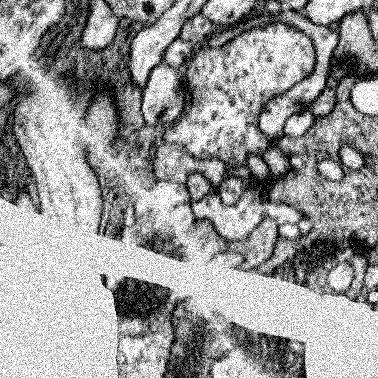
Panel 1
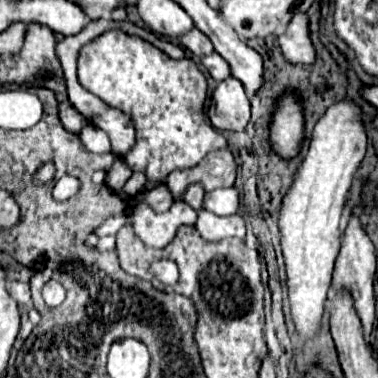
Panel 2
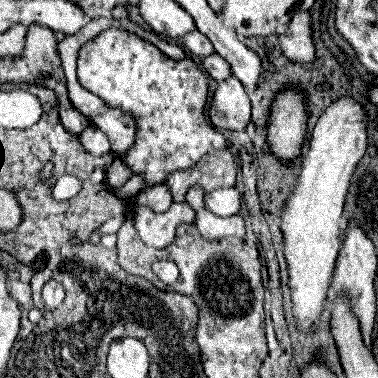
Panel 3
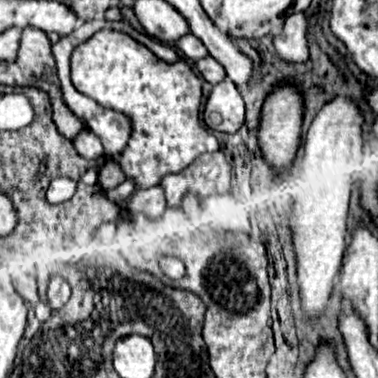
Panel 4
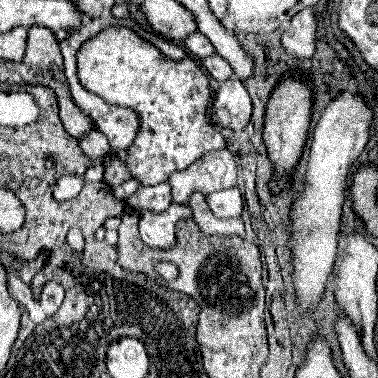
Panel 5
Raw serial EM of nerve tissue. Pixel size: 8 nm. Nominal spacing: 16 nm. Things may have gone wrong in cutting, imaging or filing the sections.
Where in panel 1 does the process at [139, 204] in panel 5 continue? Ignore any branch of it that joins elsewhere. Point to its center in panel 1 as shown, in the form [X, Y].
[230, 191]

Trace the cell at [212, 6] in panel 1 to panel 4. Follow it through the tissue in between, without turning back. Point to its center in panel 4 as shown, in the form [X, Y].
[156, 16]

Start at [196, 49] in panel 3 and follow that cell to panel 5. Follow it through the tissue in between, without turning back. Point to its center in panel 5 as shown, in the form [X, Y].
[199, 45]

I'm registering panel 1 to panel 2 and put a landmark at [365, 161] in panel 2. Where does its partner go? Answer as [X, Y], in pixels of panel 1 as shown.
[13, 138]

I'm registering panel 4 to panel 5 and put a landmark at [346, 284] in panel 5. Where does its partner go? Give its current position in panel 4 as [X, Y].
[353, 282]

